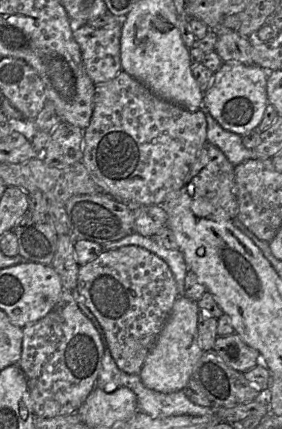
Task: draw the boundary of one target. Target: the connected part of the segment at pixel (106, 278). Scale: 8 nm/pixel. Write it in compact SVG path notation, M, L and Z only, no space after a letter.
M129 245L104 250L96 259L79 267L77 289L84 297L87 308L103 328L117 367L127 374L139 374L148 352L156 342L178 298L177 284L168 264L140 246Z

